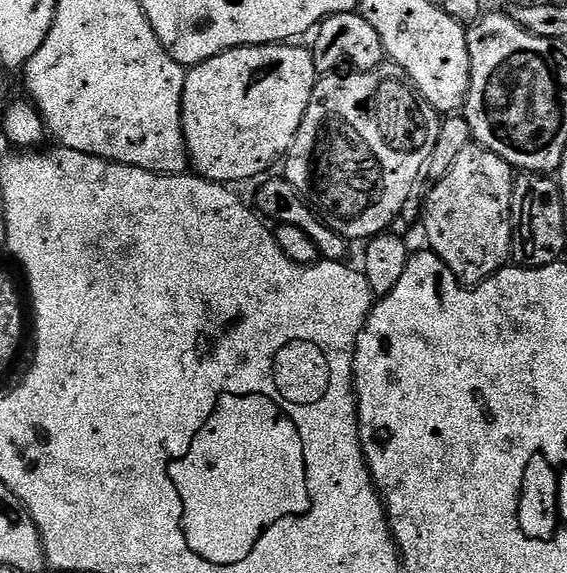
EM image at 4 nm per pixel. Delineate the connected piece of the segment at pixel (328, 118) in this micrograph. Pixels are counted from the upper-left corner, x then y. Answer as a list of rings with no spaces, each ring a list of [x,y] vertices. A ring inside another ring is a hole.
[[[384,61],[380,66],[373,67],[371,71],[351,70],[349,73],[323,74],[319,78],[318,84],[314,86],[312,101],[304,113],[304,121],[300,125],[289,151],[284,156],[284,164],[286,163],[284,177],[336,233],[340,233],[348,241],[354,241],[354,239],[369,241],[374,236],[383,234],[393,224],[400,209],[404,209],[404,201],[408,201],[408,197],[415,194],[417,187],[414,186],[417,185],[418,178],[420,180],[423,178],[426,163],[430,160],[433,147],[436,146],[439,122],[439,112],[435,111],[432,105],[428,105],[428,101],[424,101],[424,97],[414,88],[413,81],[408,77],[408,73],[404,73],[404,69],[400,69],[400,65]]]

